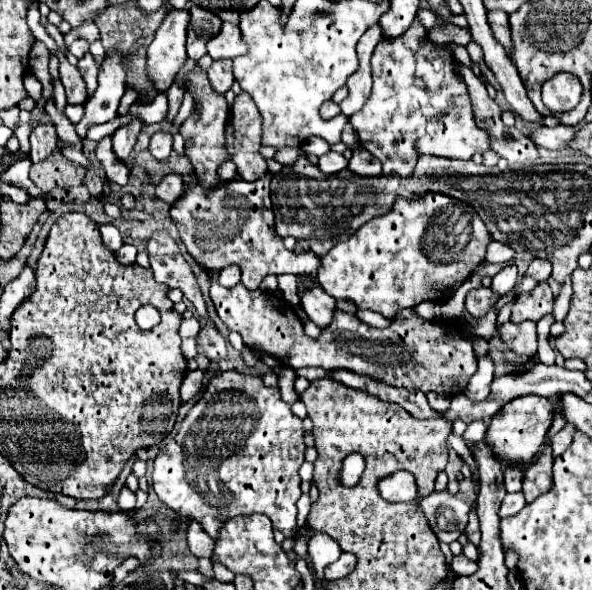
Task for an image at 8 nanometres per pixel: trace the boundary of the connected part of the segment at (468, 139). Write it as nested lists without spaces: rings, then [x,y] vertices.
[[[415,19],[409,29],[397,39],[381,39],[375,47],[371,65],[373,91],[363,109],[349,117],[349,123],[355,127],[361,147],[365,147],[383,163],[383,175],[397,173],[401,177],[409,177],[421,155],[471,159],[475,153],[485,153],[489,149],[489,135],[481,131],[473,121],[467,85],[455,71],[455,59],[451,49],[429,41],[427,28],[418,19]]]

